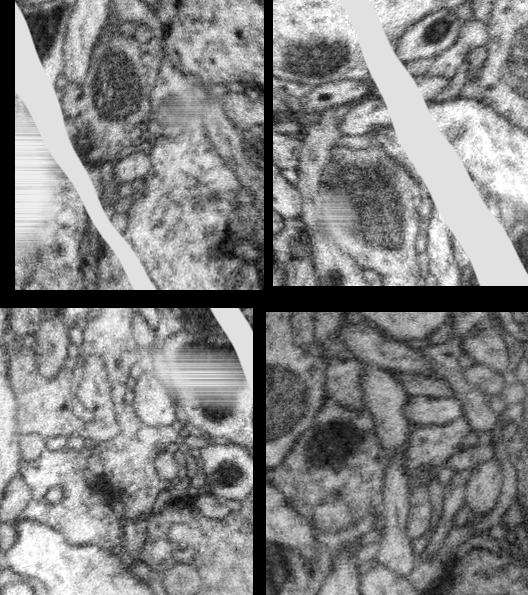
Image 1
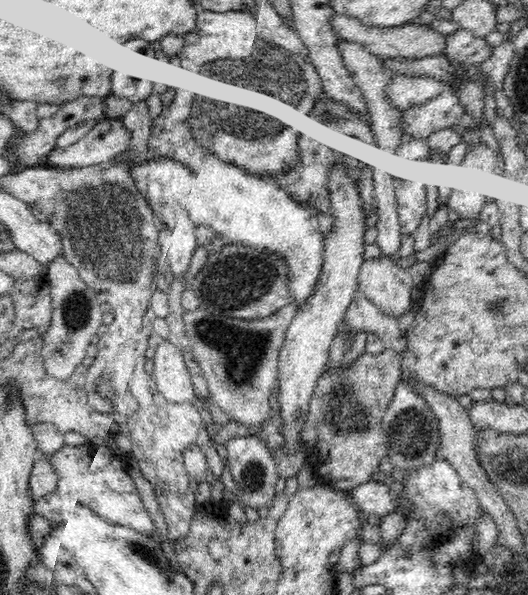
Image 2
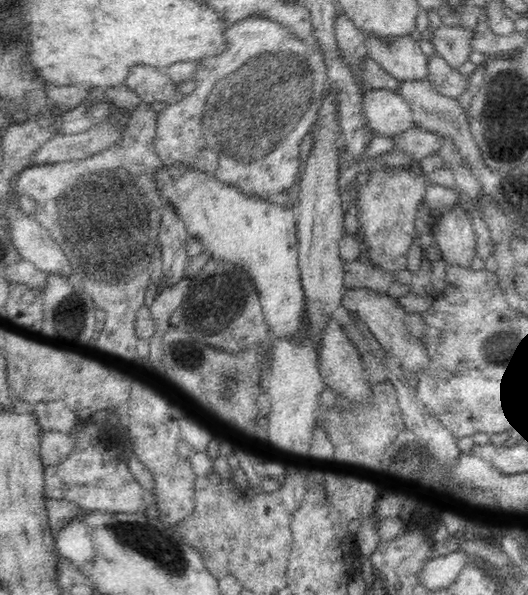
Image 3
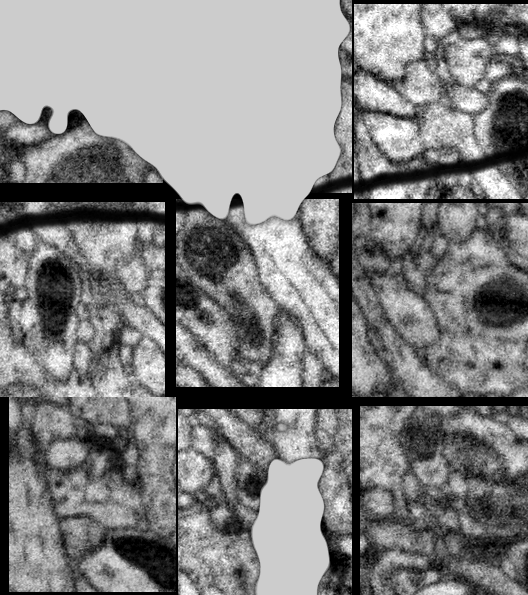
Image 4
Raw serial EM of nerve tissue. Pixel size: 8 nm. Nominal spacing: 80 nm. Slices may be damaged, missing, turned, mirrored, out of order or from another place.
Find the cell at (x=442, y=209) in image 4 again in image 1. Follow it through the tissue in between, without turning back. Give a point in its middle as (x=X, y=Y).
(x=486, y=481)

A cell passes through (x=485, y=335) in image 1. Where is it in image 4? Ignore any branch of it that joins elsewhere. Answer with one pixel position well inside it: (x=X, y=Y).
(x=467, y=61)

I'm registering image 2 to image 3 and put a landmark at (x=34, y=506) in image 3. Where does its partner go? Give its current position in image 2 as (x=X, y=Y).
(x=29, y=530)

